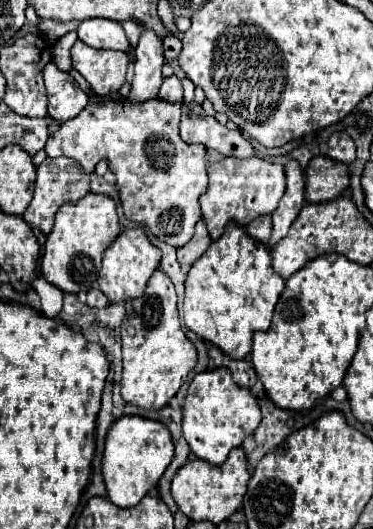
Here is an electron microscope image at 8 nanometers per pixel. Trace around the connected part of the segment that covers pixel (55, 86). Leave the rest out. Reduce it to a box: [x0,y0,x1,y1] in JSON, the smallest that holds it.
[43,62,89,122]

